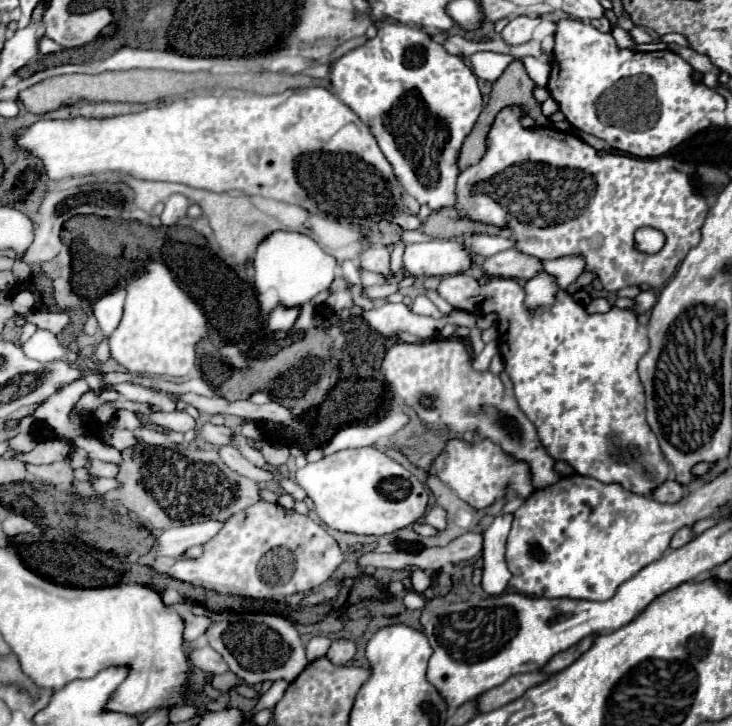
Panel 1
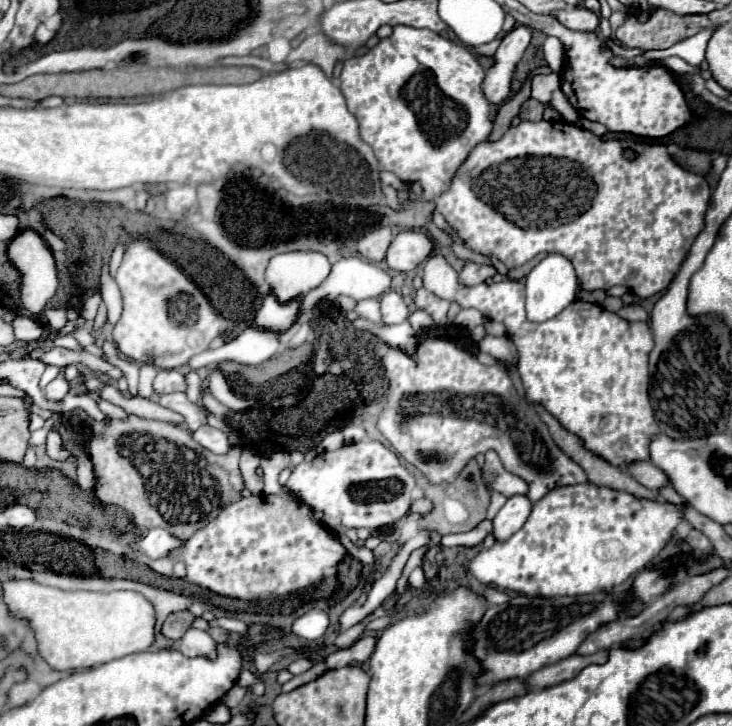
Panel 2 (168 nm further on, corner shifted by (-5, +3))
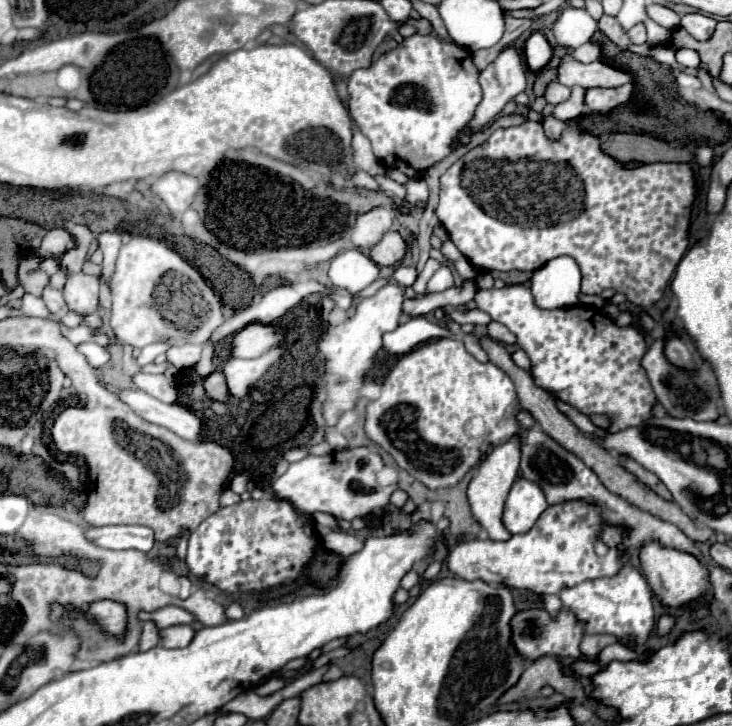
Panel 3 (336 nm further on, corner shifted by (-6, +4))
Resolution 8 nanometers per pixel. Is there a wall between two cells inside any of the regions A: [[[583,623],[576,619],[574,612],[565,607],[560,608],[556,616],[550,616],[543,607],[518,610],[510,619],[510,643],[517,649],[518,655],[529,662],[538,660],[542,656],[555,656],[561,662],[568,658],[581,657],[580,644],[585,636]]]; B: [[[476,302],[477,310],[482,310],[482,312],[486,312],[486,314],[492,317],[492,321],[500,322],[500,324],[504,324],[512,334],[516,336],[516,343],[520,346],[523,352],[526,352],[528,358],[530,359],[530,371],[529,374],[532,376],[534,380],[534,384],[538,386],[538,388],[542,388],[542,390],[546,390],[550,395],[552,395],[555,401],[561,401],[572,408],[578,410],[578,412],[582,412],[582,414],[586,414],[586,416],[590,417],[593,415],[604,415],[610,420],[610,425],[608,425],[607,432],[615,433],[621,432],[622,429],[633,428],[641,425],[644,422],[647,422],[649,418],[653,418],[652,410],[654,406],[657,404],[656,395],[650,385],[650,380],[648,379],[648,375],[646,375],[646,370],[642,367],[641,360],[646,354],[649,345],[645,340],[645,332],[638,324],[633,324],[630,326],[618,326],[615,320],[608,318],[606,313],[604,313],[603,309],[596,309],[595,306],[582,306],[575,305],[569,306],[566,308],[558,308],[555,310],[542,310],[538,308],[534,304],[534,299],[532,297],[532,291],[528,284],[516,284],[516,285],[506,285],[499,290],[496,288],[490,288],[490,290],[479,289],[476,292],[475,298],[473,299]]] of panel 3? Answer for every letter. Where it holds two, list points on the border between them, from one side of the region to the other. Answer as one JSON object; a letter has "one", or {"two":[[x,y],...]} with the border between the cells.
{"A":"one","B":"one"}

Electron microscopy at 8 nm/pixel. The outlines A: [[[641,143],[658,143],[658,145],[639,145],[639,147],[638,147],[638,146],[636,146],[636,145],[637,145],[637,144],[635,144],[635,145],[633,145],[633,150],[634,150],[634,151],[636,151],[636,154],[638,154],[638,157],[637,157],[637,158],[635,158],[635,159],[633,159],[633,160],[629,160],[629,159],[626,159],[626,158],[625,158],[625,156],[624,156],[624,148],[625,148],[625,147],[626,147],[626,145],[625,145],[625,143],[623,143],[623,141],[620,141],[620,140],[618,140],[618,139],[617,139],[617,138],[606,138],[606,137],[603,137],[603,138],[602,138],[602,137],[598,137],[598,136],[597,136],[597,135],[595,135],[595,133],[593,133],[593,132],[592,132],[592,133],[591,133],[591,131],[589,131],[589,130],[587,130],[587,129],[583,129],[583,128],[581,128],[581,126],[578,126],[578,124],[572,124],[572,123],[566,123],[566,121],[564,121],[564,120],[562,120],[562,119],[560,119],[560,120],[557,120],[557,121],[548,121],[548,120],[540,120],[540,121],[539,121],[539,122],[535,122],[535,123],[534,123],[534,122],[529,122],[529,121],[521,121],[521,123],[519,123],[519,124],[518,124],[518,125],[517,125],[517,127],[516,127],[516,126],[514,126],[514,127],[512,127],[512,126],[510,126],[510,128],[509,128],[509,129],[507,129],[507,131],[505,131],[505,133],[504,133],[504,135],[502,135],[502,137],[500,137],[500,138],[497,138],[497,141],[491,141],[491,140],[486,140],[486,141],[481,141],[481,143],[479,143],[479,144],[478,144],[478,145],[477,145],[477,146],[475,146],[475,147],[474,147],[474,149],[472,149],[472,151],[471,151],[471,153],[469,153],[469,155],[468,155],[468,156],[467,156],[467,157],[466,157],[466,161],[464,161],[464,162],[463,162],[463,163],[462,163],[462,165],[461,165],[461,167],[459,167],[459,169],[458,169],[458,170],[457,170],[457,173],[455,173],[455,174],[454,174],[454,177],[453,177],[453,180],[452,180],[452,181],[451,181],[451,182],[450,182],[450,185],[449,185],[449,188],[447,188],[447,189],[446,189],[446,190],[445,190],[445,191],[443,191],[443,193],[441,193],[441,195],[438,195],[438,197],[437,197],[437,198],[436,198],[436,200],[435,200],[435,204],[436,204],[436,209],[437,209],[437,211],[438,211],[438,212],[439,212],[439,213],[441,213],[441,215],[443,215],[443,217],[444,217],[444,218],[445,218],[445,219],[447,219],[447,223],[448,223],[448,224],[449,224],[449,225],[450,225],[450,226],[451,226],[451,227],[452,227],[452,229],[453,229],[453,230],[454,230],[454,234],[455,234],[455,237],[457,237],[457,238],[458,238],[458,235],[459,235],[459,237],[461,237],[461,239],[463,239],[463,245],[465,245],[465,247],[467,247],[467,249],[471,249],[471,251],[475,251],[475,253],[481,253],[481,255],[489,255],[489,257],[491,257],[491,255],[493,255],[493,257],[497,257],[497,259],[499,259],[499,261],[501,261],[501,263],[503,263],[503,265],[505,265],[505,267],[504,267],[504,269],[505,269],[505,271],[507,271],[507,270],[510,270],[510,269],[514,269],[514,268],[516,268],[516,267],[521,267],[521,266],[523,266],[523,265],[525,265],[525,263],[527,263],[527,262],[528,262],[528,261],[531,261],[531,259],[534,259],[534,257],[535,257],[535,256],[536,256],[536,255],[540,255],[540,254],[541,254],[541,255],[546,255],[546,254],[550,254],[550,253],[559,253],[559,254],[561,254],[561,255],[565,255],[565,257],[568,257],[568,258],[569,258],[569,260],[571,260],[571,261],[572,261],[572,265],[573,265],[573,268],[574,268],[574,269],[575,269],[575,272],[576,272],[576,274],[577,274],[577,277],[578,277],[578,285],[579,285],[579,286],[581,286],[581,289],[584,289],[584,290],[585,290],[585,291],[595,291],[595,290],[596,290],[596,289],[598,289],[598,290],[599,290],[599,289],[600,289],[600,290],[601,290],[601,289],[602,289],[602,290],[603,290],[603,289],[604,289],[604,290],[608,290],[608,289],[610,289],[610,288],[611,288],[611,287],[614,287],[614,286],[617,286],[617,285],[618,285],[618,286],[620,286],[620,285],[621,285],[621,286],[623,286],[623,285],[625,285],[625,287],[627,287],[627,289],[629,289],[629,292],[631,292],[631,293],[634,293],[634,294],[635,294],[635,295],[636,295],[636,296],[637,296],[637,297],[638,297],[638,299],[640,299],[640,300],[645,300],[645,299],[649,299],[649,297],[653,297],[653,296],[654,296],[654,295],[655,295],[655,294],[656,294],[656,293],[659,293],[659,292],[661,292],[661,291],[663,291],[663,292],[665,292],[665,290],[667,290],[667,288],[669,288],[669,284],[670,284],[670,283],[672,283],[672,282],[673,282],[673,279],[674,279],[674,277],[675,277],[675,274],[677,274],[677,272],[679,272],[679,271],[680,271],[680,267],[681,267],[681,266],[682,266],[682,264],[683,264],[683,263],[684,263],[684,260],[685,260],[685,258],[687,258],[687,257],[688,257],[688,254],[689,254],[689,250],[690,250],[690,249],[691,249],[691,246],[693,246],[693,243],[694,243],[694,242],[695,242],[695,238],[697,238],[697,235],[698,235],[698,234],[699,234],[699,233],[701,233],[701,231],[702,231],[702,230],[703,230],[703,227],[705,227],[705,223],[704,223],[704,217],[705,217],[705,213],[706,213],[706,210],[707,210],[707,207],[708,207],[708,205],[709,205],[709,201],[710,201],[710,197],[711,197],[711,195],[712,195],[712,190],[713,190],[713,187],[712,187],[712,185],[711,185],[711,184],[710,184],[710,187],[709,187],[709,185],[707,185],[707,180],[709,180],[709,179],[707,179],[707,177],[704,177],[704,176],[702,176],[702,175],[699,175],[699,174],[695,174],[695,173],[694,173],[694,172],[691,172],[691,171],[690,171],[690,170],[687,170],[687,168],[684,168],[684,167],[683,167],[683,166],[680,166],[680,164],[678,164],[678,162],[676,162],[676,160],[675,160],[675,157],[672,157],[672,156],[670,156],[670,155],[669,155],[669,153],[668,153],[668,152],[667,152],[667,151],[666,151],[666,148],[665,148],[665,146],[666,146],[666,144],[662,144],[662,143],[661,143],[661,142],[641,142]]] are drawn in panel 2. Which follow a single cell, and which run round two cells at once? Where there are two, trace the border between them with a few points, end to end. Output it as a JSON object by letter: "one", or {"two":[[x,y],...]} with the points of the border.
{"A":"one"}

